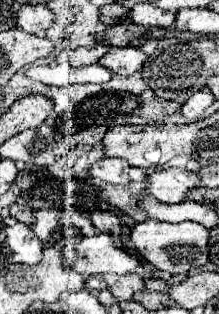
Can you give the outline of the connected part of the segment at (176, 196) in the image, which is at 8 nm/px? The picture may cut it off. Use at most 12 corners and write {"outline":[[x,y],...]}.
{"outline":[[163,169],[147,191],[163,203],[181,203],[201,185],[187,169]]}

